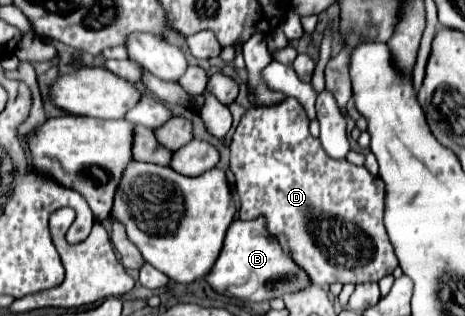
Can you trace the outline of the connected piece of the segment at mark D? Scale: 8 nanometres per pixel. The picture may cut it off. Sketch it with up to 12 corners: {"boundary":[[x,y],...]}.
{"boundary":[[295,97],[241,117],[239,219],[313,285],[399,265],[385,183],[329,157]]}

